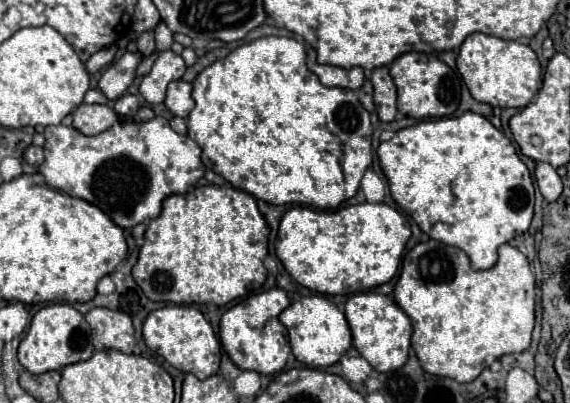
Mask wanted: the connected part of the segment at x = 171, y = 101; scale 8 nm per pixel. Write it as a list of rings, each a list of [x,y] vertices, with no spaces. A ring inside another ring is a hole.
[[[178,79],[178,81],[172,81],[166,89],[166,99],[164,99],[164,105],[168,107],[168,111],[176,117],[186,117],[194,103],[192,103],[192,85]]]

